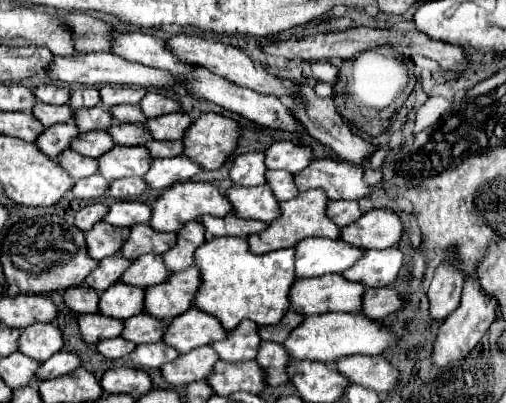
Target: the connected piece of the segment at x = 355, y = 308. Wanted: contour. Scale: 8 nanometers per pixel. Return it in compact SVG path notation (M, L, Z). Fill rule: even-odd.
M341 274L299 278L293 286L293 310L299 314L327 314L327 312L361 312L365 286L351 282Z

